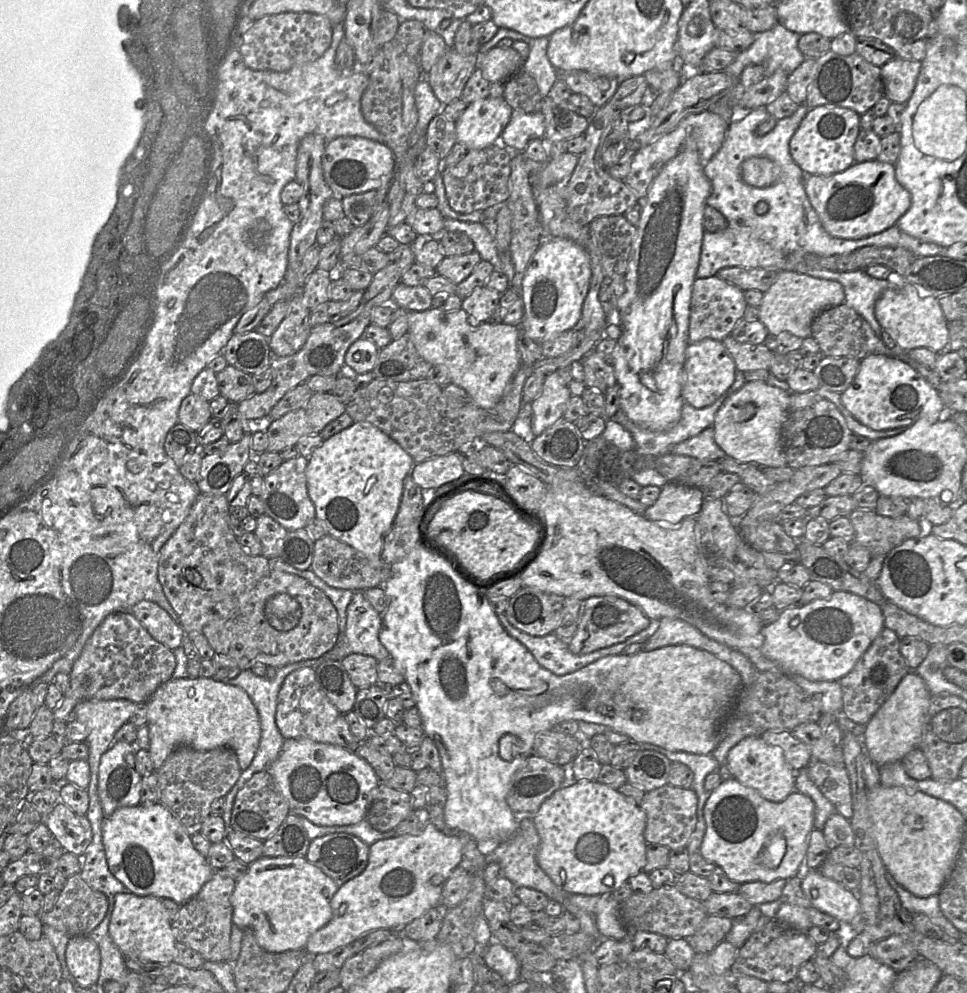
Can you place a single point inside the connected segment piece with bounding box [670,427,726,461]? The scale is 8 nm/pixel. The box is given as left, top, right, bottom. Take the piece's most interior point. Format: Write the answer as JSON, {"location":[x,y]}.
{"location":[702,446]}

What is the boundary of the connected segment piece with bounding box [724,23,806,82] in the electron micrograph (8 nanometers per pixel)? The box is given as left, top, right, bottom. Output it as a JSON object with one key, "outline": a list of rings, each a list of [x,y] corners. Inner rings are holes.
{"outline":[[[780,23],[770,30],[754,33],[754,42],[739,52],[724,71],[736,82],[743,70],[750,65],[763,66],[764,77],[777,70],[790,74],[806,59],[798,48],[801,35],[788,30]]]}

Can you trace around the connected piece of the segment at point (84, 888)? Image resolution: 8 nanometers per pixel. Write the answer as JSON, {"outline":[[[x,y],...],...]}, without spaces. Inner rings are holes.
{"outline":[[[78,873],[68,878],[52,910],[42,913],[42,922],[70,937],[89,935],[104,920],[108,906],[107,896],[93,890]]]}

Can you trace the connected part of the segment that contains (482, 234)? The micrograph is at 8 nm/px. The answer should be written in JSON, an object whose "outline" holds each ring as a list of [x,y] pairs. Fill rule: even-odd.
{"outline":[[[446,218],[444,228],[448,231],[466,233],[473,241],[475,250],[480,254],[481,259],[489,261],[495,268],[501,269],[502,258],[497,249],[496,240],[482,222]]]}

